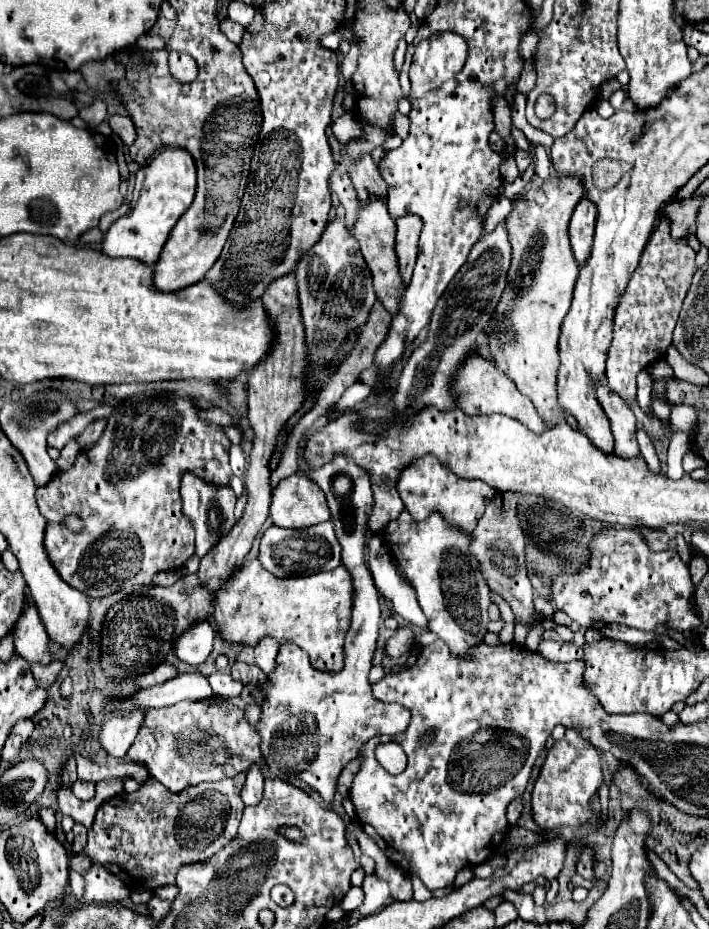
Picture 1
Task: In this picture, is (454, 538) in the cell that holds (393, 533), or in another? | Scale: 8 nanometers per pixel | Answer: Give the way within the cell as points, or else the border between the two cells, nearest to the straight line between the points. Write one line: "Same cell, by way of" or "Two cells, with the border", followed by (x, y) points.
Same cell, by way of (414, 536), (425, 545)

